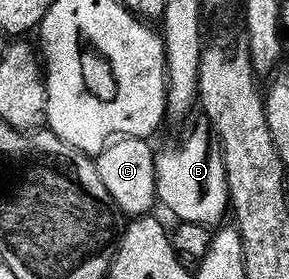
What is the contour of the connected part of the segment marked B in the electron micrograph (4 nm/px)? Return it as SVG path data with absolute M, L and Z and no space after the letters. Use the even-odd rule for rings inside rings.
M199 120L188 132L183 147L161 162L161 169L157 174L157 198L176 214L179 222L212 224L223 213L228 213L225 164L213 141L213 131L206 121Z

